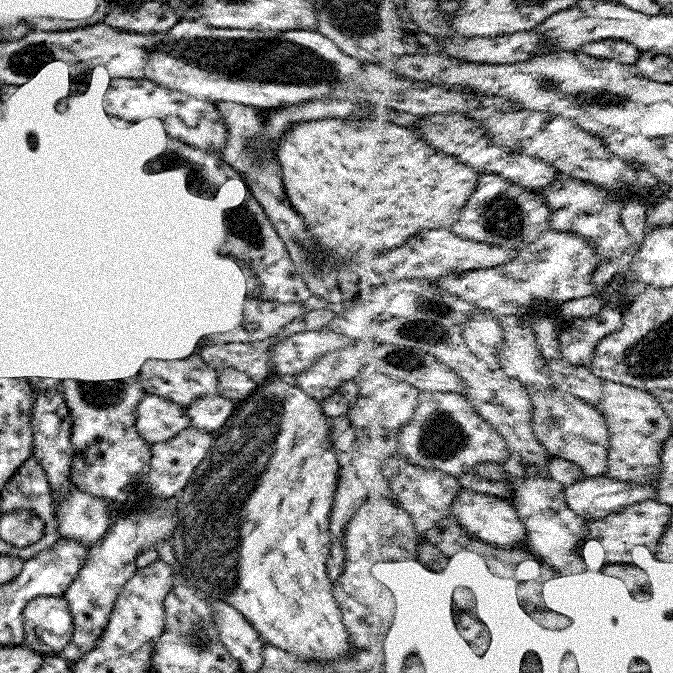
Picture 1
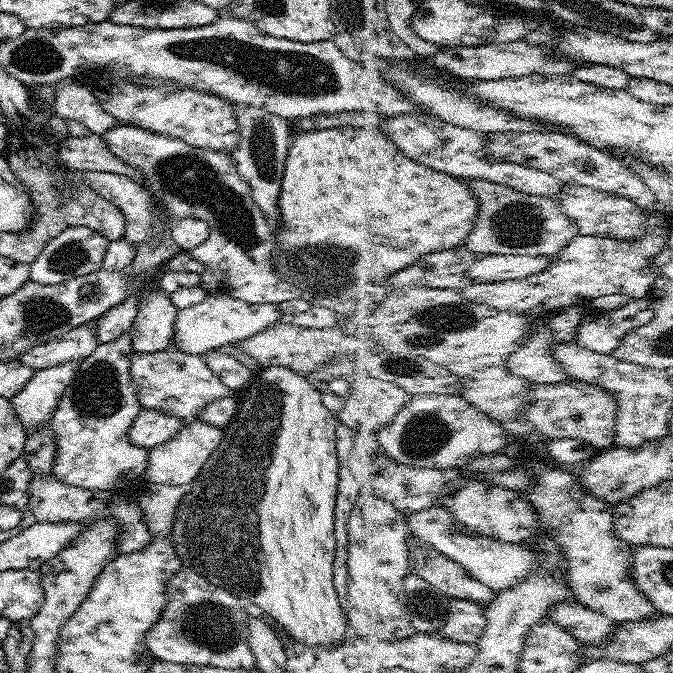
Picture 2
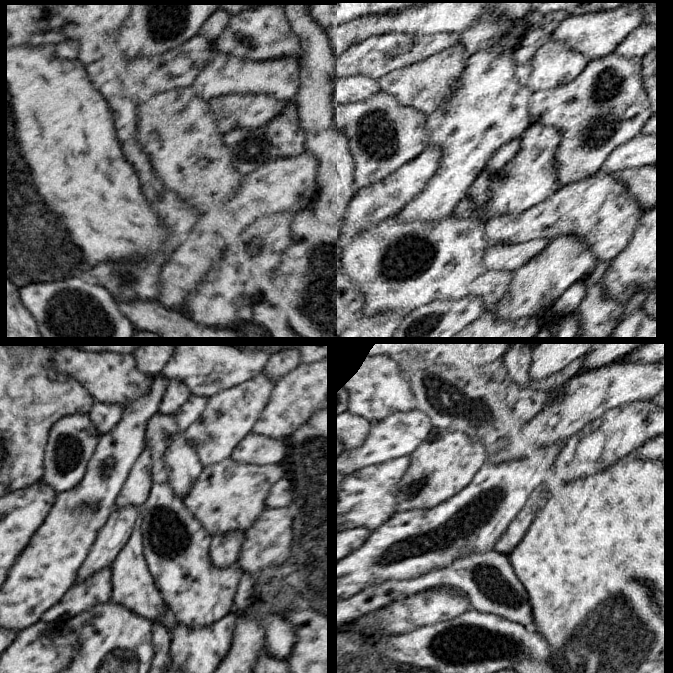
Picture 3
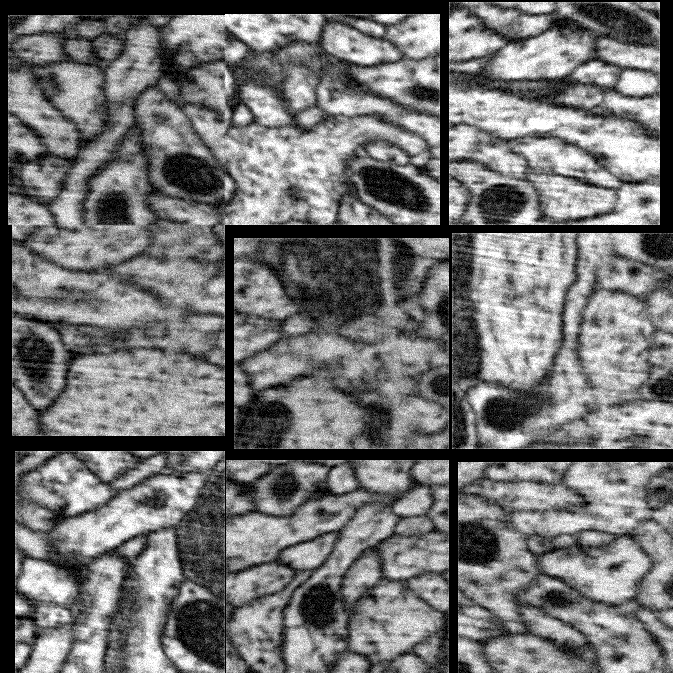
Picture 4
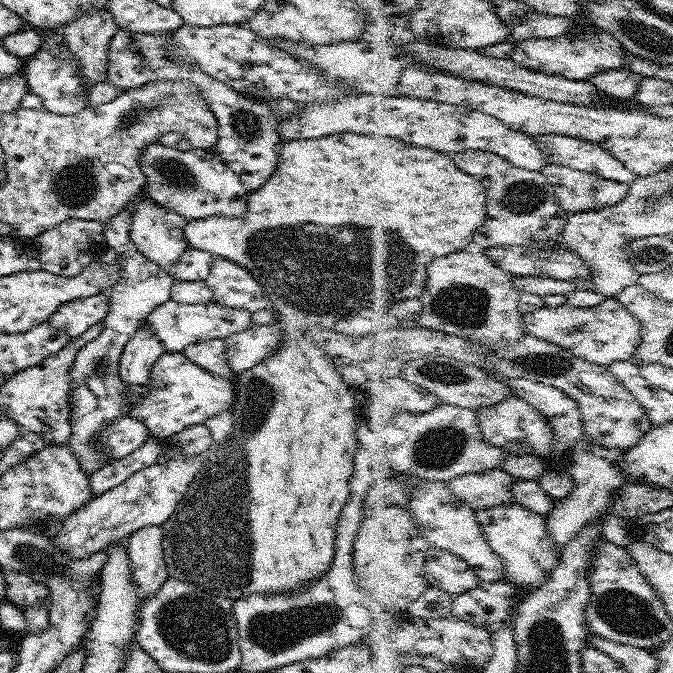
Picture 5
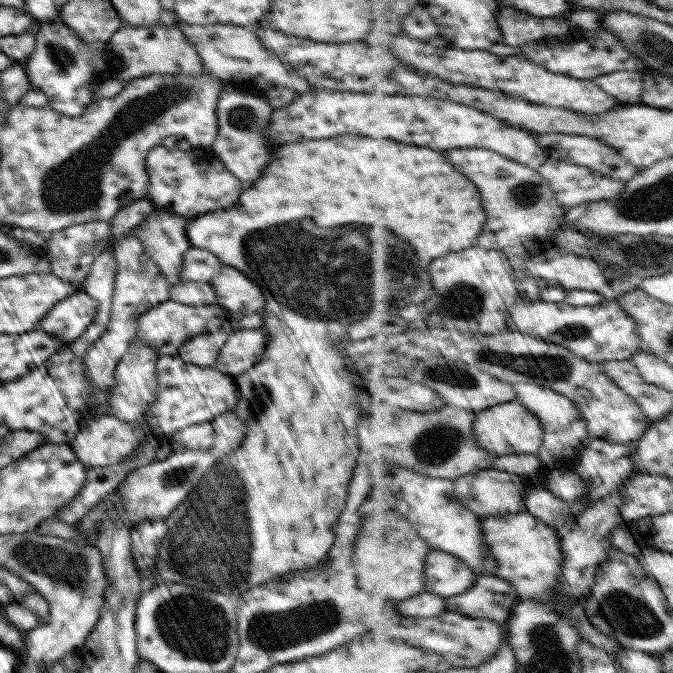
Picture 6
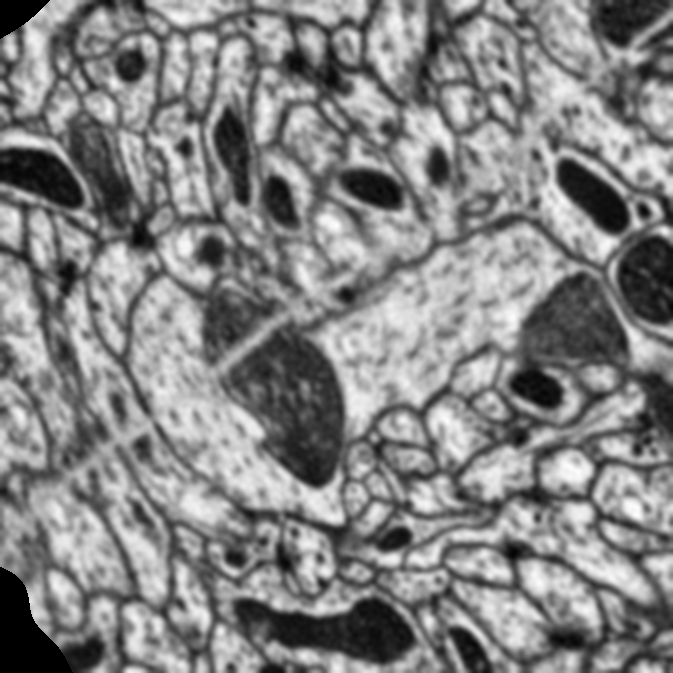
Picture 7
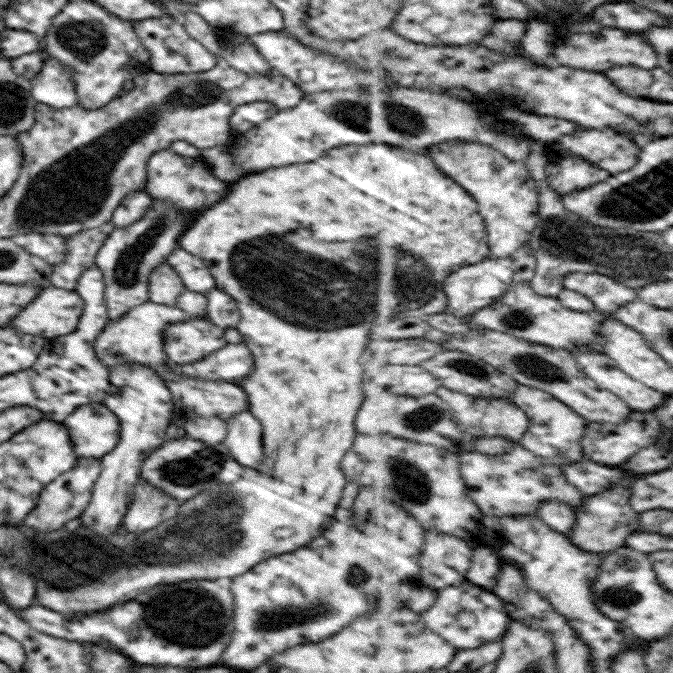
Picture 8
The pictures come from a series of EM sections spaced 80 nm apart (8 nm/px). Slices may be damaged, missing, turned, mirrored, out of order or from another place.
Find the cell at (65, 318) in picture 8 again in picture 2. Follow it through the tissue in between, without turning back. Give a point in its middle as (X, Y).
(113, 324)

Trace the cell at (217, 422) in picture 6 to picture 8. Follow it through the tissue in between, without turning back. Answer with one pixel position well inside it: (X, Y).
(244, 433)

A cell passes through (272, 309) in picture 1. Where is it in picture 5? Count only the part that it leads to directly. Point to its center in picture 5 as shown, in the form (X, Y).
(177, 326)

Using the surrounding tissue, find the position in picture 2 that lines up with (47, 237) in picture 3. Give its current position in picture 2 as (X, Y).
(242, 554)

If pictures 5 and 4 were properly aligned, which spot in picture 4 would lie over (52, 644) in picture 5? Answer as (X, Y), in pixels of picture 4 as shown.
(68, 631)

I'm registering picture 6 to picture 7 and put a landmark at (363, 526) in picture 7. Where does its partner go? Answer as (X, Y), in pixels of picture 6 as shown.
(172, 251)

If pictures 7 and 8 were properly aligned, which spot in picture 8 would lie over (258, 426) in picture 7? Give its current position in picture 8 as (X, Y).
(325, 238)

